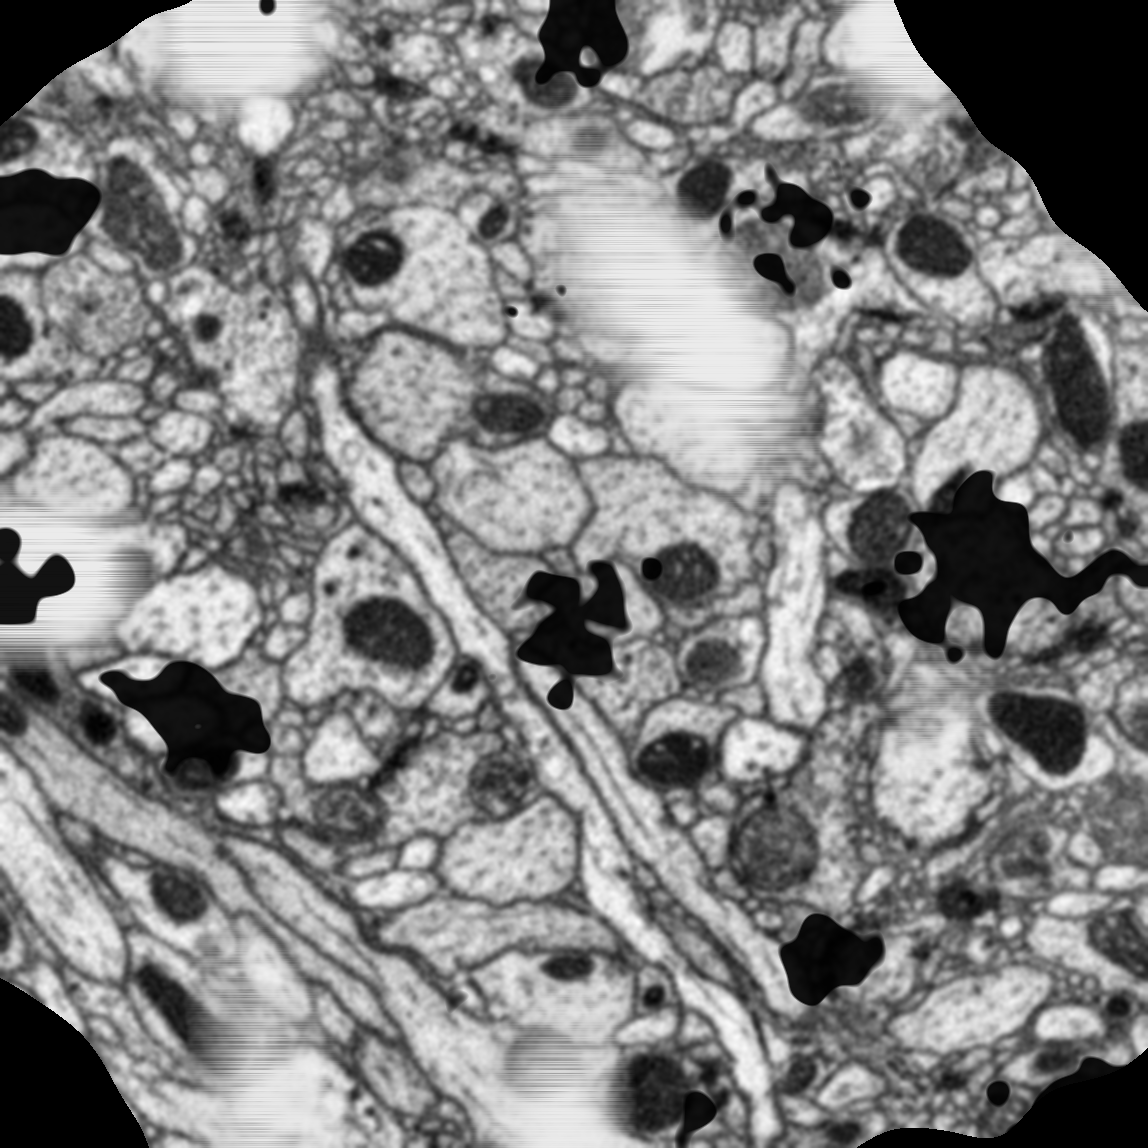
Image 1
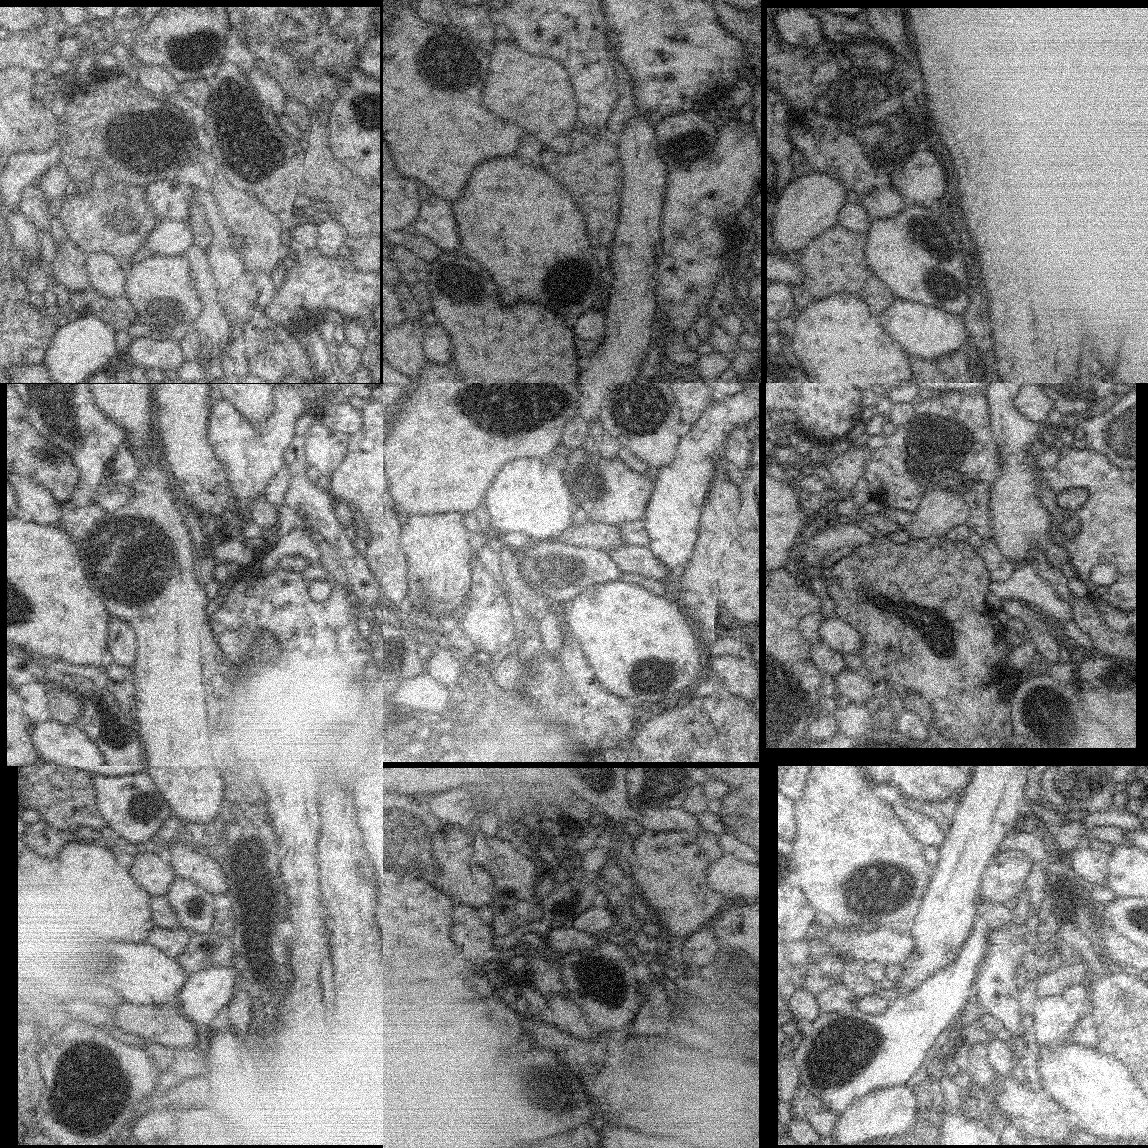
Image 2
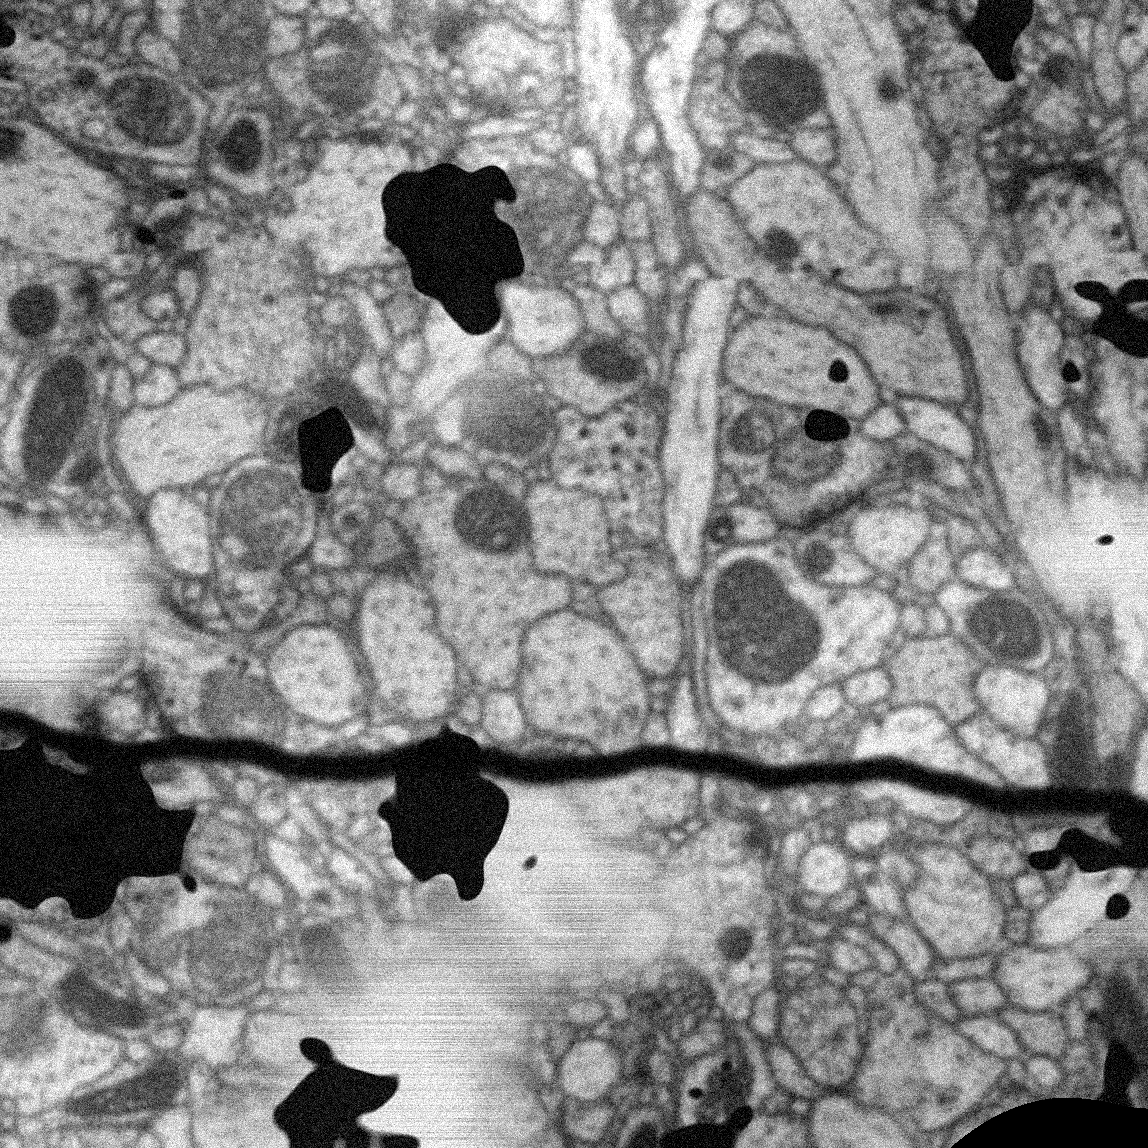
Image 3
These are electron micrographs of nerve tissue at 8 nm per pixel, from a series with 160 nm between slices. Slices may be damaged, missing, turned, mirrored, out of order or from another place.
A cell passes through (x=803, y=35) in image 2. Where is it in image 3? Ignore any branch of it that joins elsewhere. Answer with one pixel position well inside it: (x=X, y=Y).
(x=884, y=423)

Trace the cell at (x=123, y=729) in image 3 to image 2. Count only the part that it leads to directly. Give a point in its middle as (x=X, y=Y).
(x=422, y=693)

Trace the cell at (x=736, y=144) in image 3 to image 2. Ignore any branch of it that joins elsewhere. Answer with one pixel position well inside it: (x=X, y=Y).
(x=739, y=883)

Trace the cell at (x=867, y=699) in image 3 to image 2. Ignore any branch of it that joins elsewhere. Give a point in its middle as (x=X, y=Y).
(x=772, y=268)

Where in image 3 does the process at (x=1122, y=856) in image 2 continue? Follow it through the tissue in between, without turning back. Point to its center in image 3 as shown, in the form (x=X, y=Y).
(x=825, y=870)

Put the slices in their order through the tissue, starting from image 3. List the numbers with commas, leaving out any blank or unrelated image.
3, 1, 2

